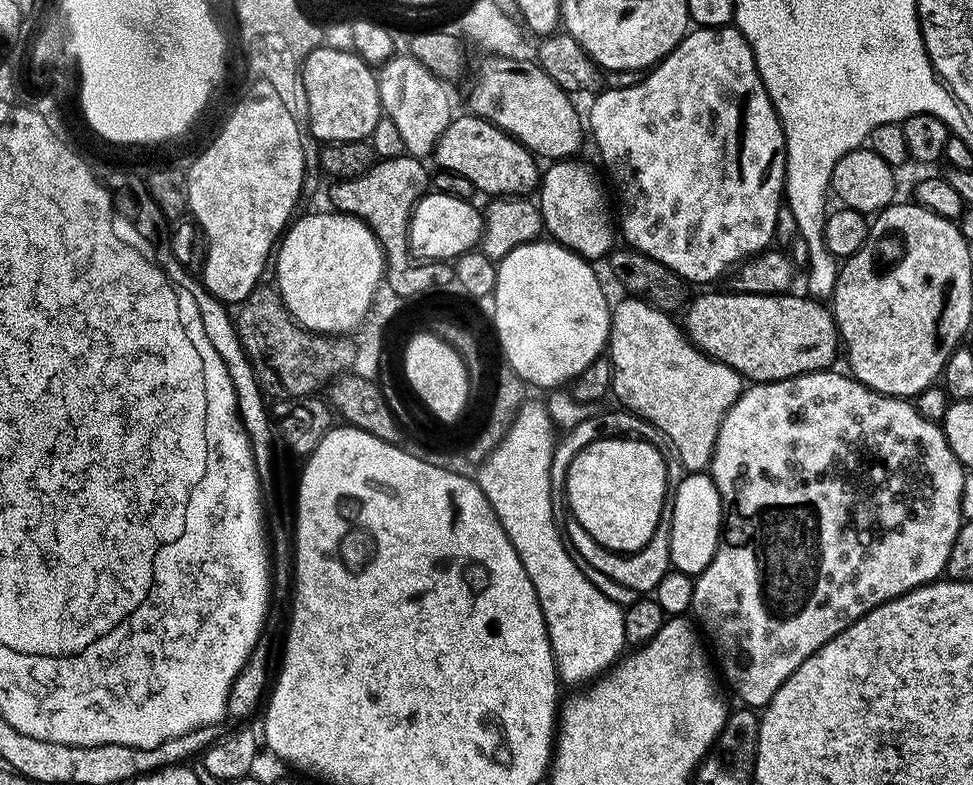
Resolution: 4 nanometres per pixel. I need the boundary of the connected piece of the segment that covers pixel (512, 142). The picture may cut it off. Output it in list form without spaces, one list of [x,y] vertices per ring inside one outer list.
[[[463,114],[464,116],[457,115],[453,120],[446,126],[446,130],[442,134],[442,138],[438,138],[436,143],[436,151],[434,153],[434,160],[440,163],[439,167],[441,169],[457,172],[462,174],[462,178],[470,178],[470,182],[474,187],[476,187],[477,193],[483,194],[483,192],[489,192],[487,195],[489,197],[495,198],[497,196],[523,196],[525,194],[531,193],[531,188],[535,189],[537,185],[541,183],[541,169],[536,169],[536,163],[538,163],[537,157],[533,153],[529,152],[523,144],[519,144],[514,137],[508,132],[504,131],[503,128],[494,126],[488,120],[483,120],[480,116],[473,116],[471,114]]]

